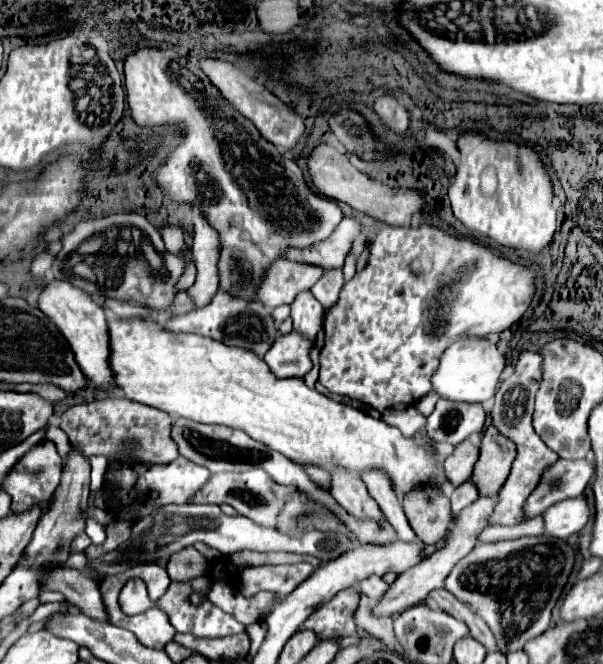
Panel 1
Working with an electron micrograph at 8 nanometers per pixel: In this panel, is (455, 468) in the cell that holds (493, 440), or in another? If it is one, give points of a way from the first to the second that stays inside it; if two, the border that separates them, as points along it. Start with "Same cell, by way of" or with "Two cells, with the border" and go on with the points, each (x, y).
Two cells, with the border (471, 479), (474, 471), (474, 466), (476, 465), (476, 462), (479, 458), (478, 443)

